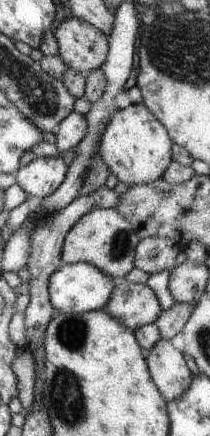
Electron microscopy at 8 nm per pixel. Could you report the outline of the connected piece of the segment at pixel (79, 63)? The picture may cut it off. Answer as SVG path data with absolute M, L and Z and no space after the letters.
M70 17L53 27L61 60L68 68L89 73L107 60L108 36L92 24Z

